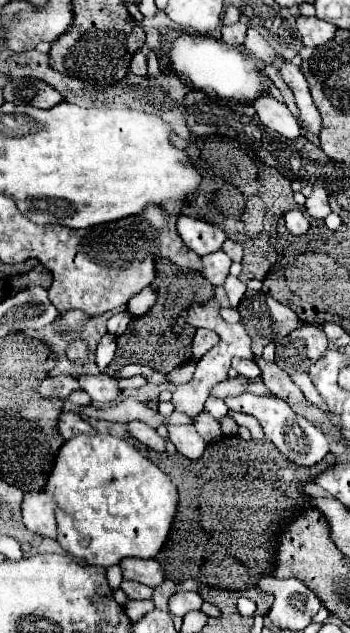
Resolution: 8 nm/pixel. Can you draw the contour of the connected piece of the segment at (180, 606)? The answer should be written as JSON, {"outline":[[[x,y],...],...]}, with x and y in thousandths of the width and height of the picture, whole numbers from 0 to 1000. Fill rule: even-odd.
{"outline":[[[511,934],[483,946],[483,965],[494,972],[511,972],[511,975],[534,972],[540,965],[569,962],[574,956],[580,956],[580,946],[557,934]]]}

